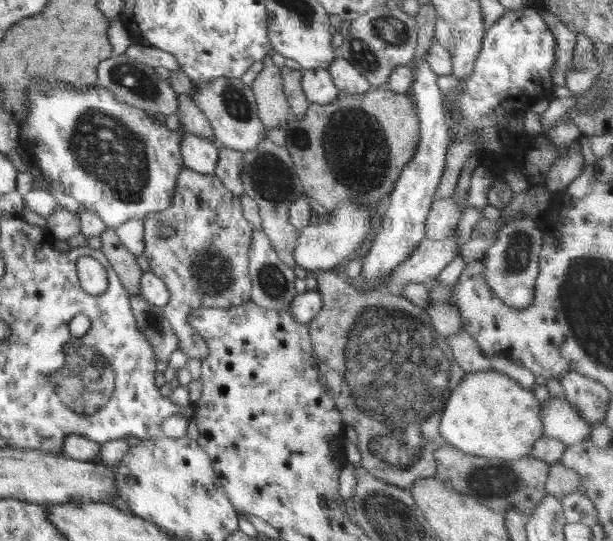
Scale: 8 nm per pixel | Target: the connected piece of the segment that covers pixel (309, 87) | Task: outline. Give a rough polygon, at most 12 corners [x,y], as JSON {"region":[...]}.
{"region":[[327,69],[302,70],[300,83],[311,103],[339,97]]}

